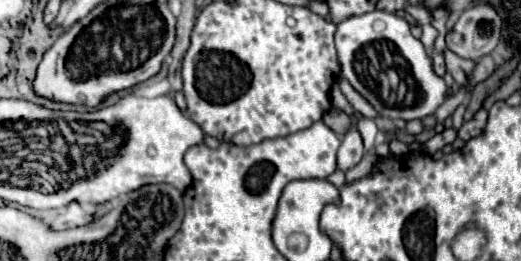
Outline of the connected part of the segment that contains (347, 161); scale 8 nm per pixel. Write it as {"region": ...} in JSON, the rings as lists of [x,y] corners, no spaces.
{"region":[[[352,127],[342,143],[340,143],[340,149],[338,149],[338,169],[340,171],[348,171],[350,167],[354,167],[360,159],[362,159],[362,153],[364,153],[364,145],[362,145],[362,137],[358,133],[356,127]]]}

